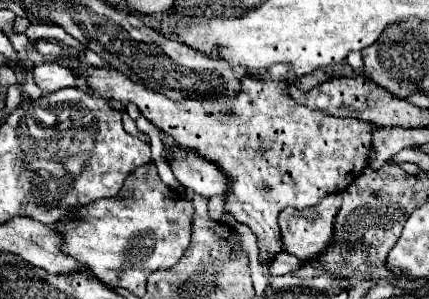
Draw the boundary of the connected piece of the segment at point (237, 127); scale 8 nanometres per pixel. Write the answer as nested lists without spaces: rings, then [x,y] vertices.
[[[34,41],[34,49],[46,57],[64,61],[64,67],[72,67],[96,95],[122,105],[134,103],[140,113],[160,131],[168,133],[176,145],[192,147],[196,155],[216,163],[224,175],[232,179],[232,191],[224,195],[224,213],[254,231],[264,271],[268,271],[272,255],[282,251],[278,213],[287,207],[302,210],[318,205],[326,195],[340,193],[348,187],[348,183],[356,179],[357,171],[360,175],[368,165],[372,131],[376,129],[374,123],[324,115],[322,111],[300,107],[288,95],[290,85],[300,91],[310,91],[332,79],[332,75],[322,69],[296,77],[288,65],[278,63],[264,73],[246,75],[234,99],[194,97],[174,101],[140,83],[132,83],[128,75],[108,65],[92,67],[84,65],[78,57],[66,57],[66,51],[54,41]]]

